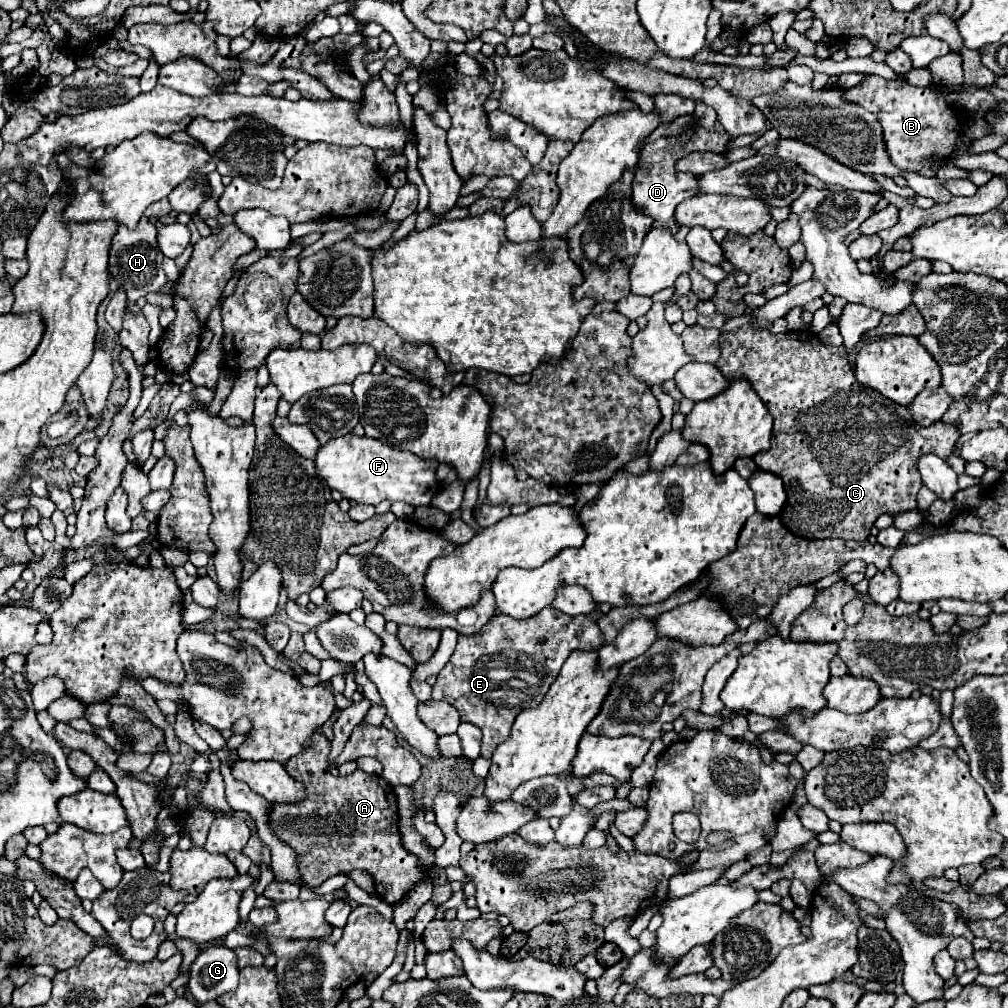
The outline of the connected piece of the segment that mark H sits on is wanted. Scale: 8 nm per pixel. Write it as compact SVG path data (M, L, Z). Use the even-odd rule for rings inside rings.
M142 218L134 230L120 226L116 236L112 238L112 250L110 250L110 276L116 280L128 294L128 302L136 302L144 294L158 292L166 284L166 276L162 270L162 252L158 250L156 242L156 226Z

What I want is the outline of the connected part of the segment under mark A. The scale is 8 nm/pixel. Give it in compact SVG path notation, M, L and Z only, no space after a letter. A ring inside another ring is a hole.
M314 734L310 746L284 764L294 780L306 784L308 800L298 804L274 804L270 828L298 852L300 872L310 888L320 886L334 874L348 874L358 868L374 876L378 896L394 906L408 896L418 880L428 878L418 858L402 846L396 794L382 776L372 776L364 770L356 770L350 776L330 774L328 754L330 742L326 736Z

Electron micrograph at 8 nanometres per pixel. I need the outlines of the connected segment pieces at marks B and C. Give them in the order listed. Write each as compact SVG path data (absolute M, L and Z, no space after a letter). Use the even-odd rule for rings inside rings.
M868 76L858 86L846 90L846 100L858 102L878 116L884 128L884 142L890 160L902 170L918 172L926 164L946 162L954 152L956 138L962 134L960 110L954 110L932 88L916 88L906 80L884 80L880 76Z
M742 326L720 334L720 348L722 354L716 362L720 372L728 380L748 380L774 416L772 446L768 452L756 454L754 462L760 470L770 470L784 480L788 492L786 526L800 538L826 536L862 542L870 536L870 528L878 516L916 510L916 496L922 488L918 458L932 452L948 460L962 436L960 430L948 422L918 426L908 408L890 402L886 396L856 380L842 346L822 344L810 330L770 334L768 330Z

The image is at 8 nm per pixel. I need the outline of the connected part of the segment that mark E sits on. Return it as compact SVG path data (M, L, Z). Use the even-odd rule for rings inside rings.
M552 606L544 608L540 614L536 614L532 618L524 618L524 620L514 620L504 614L496 614L482 628L482 632L478 632L474 636L462 636L462 634L458 636L458 644L456 644L456 650L454 650L448 666L444 666L440 670L438 680L432 686L432 698L446 700L448 704L452 704L458 710L462 722L470 722L482 730L482 734L484 734L482 756L490 758L492 752L496 750L496 746L510 736L514 718L522 710L534 708L544 700L548 688L556 680L568 654L574 650L598 650L604 644L600 634L602 634L600 628L596 630L596 622L590 616L568 616Z

